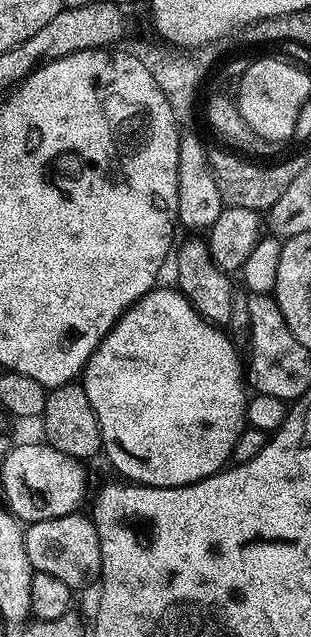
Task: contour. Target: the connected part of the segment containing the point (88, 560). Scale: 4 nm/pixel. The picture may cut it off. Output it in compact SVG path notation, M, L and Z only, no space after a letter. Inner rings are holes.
M82 512L68 516L60 516L52 520L31 522L25 527L24 541L30 567L35 572L48 572L48 576L57 576L64 580L71 591L78 592L81 586L89 582L97 583L102 572L102 553L100 552L100 536L93 521Z

